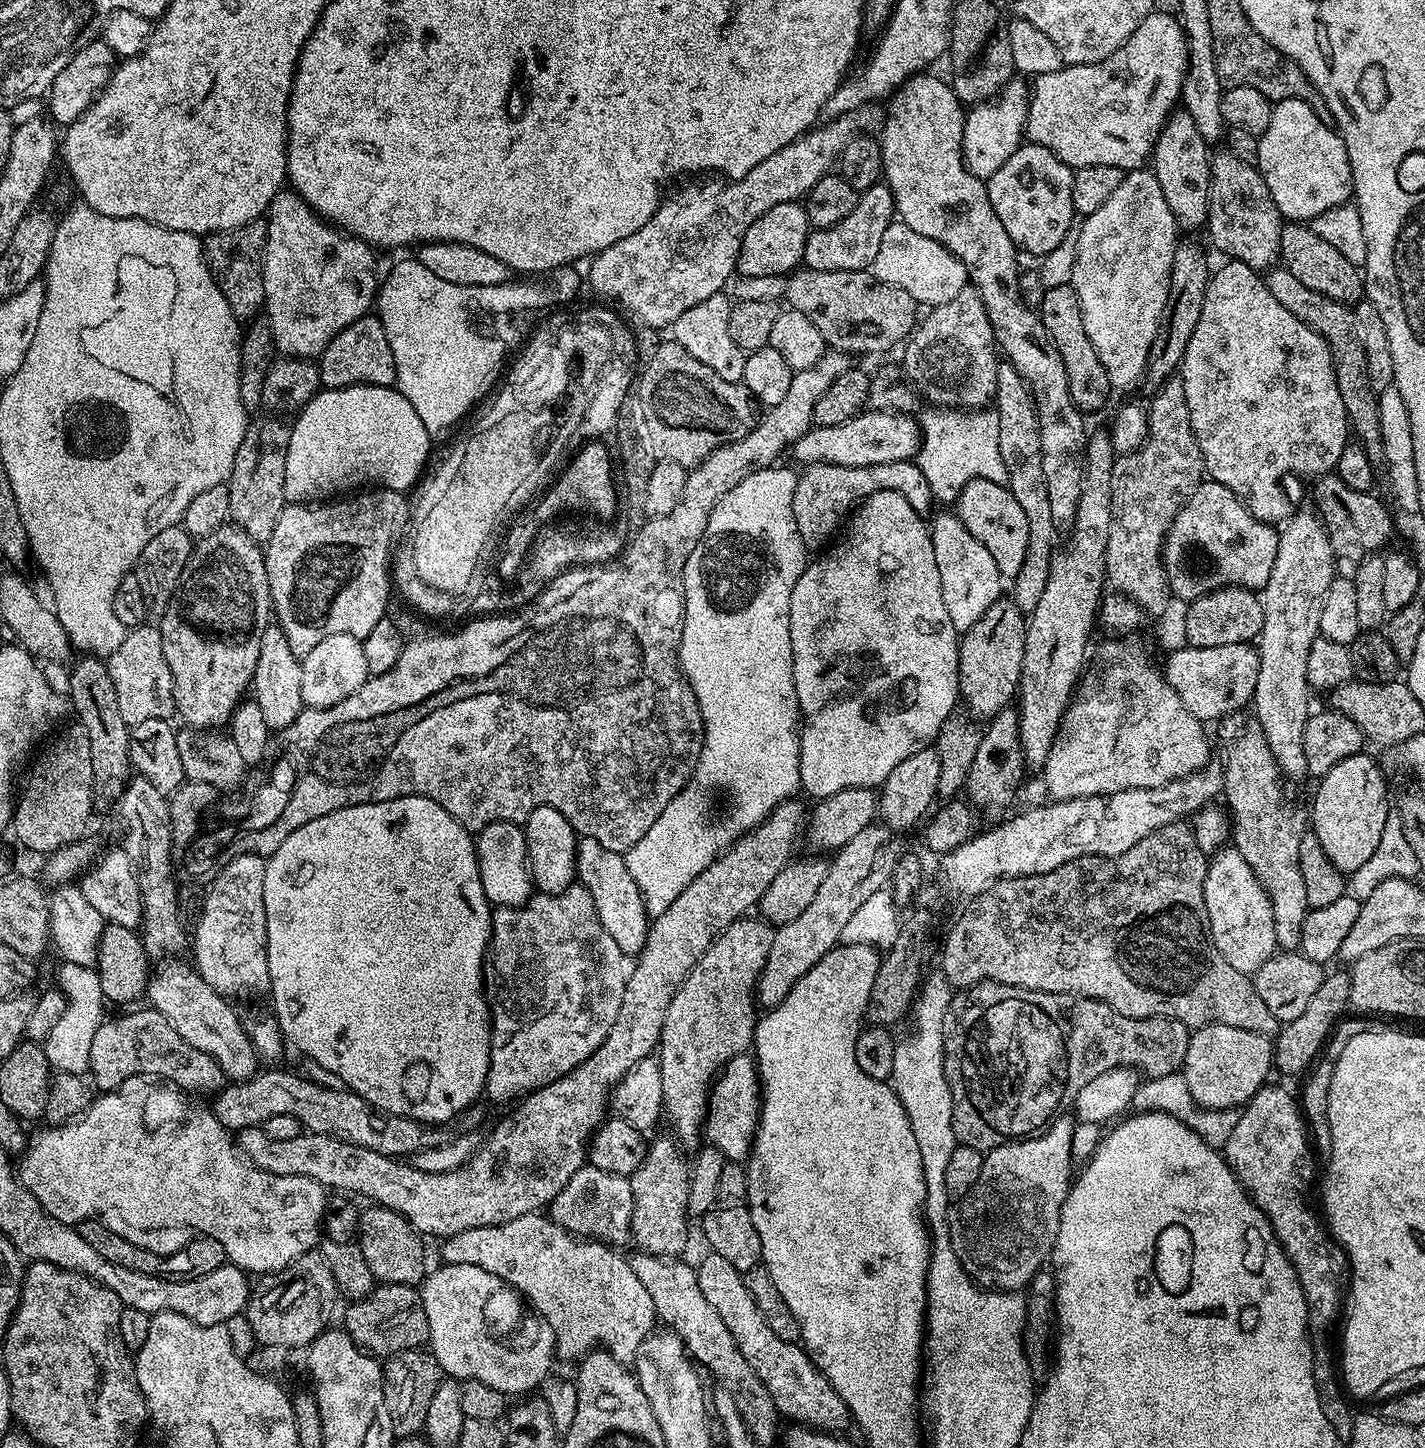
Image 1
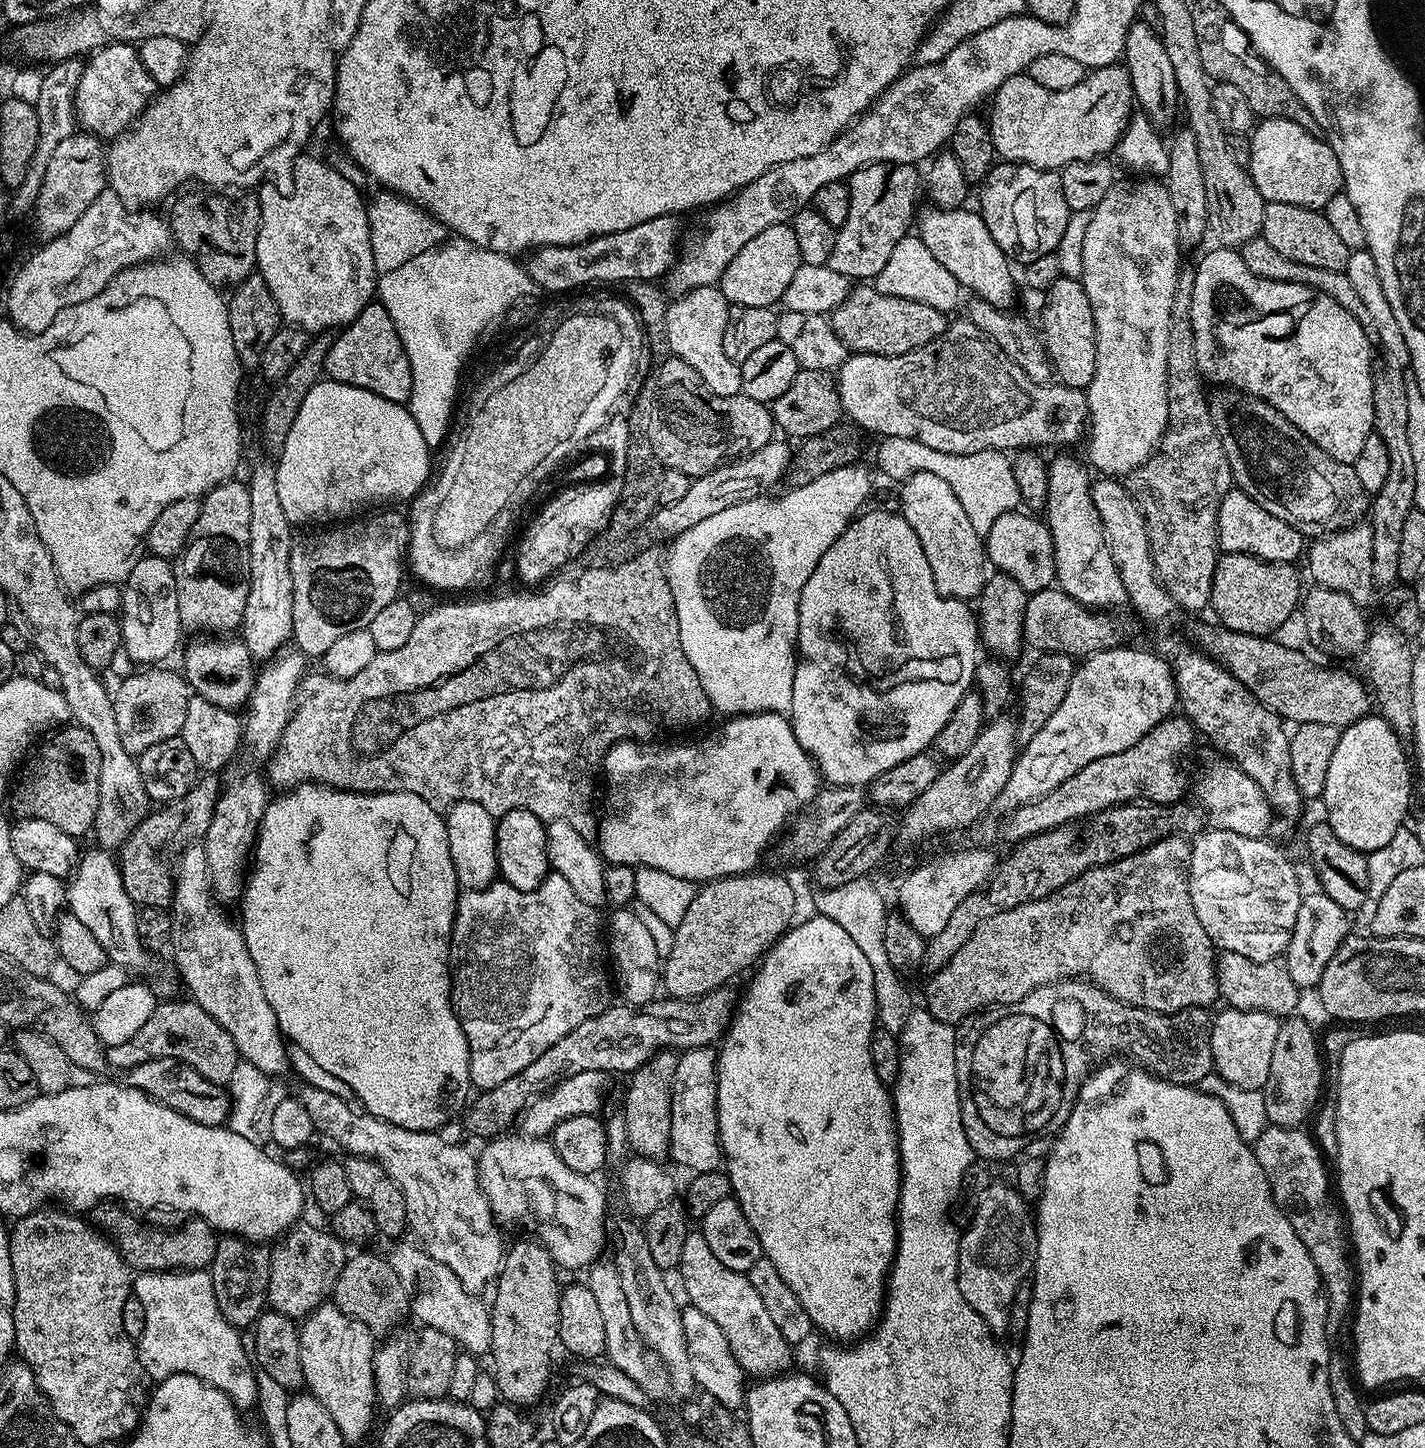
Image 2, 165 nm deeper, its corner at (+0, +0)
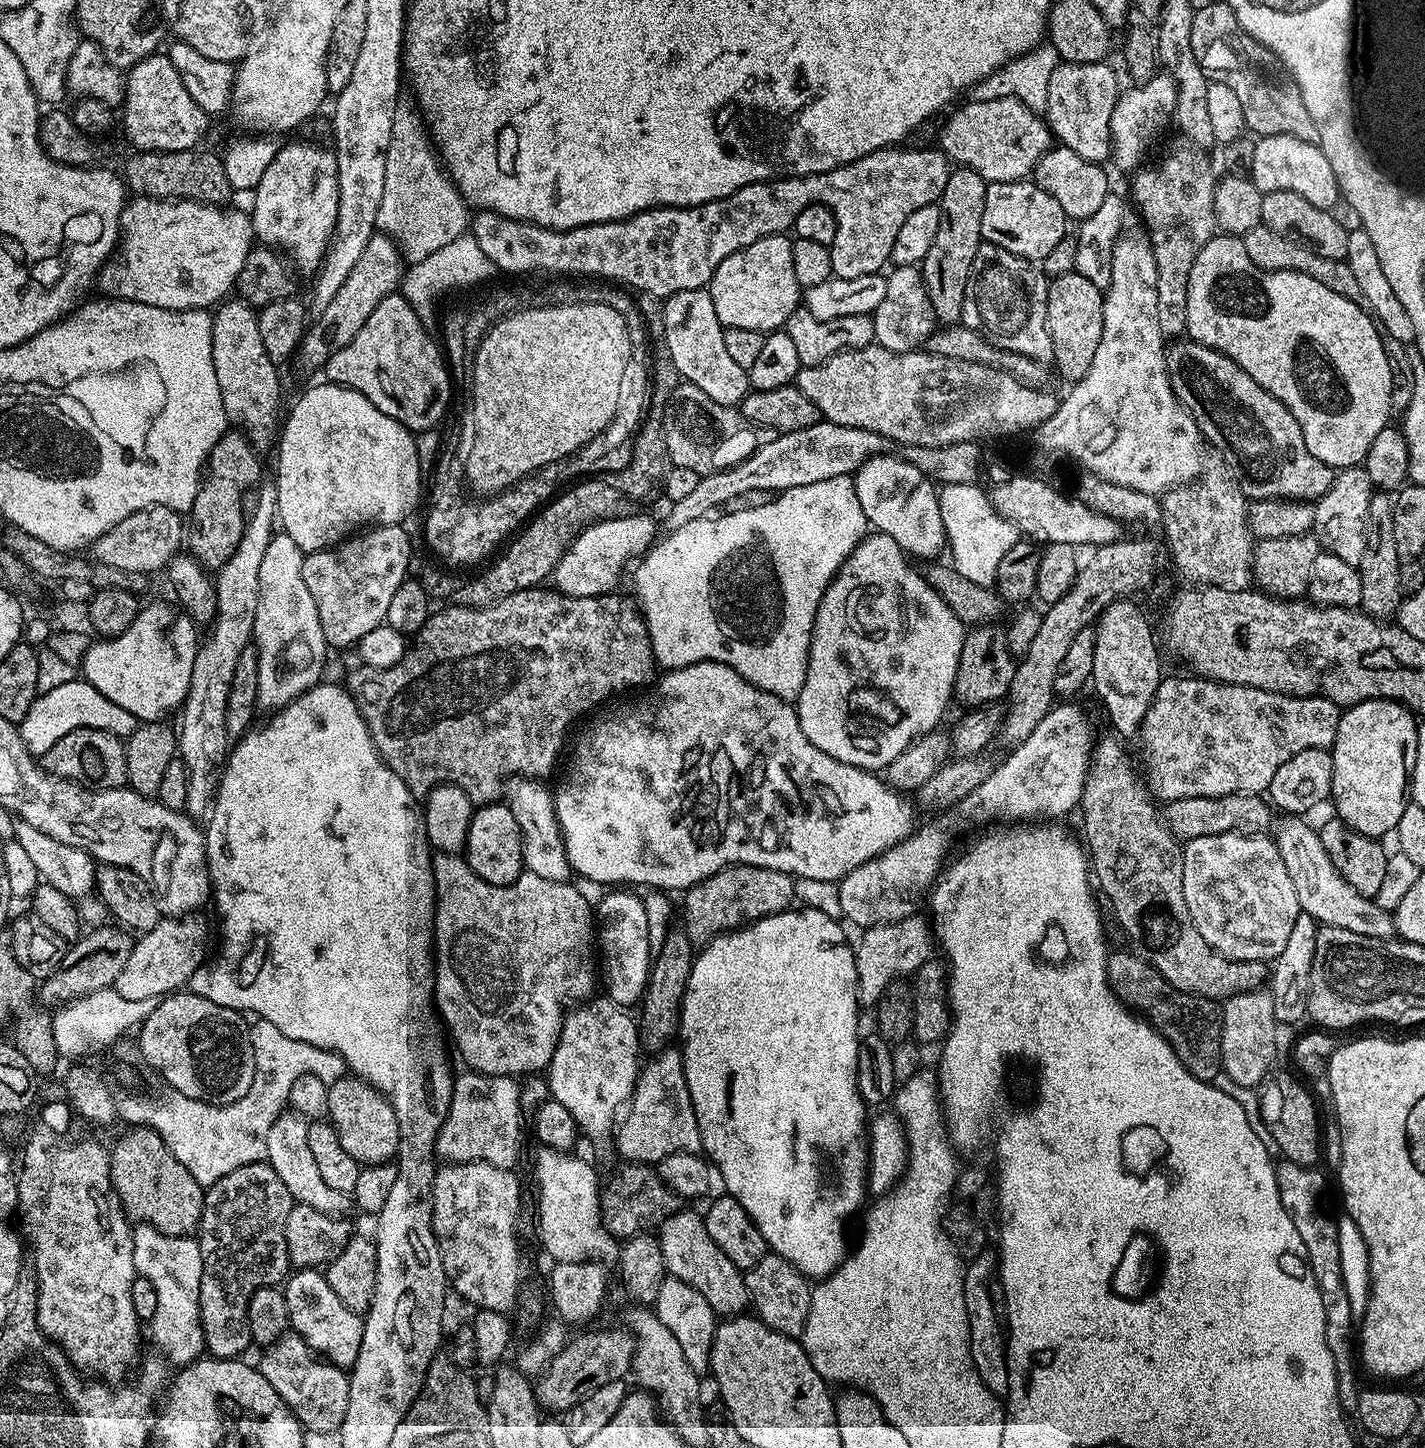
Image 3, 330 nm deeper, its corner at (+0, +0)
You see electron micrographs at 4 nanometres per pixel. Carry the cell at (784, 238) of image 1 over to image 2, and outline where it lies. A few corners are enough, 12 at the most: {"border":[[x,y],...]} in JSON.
{"border":[[794,230],[750,238],[718,286],[729,305],[772,308],[800,265]]}

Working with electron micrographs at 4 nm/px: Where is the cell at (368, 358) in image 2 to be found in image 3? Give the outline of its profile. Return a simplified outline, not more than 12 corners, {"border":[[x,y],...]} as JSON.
{"border":[[404,295],[334,353],[353,388],[413,434],[454,396],[441,345]]}

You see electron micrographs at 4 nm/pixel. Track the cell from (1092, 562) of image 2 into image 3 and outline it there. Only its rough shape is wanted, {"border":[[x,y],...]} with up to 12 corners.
{"border":[[1131,599],[1094,625],[1096,687],[1135,737],[1162,679],[1156,636]]}

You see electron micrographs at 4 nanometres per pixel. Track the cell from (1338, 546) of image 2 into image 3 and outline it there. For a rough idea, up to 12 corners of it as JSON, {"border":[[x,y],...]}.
{"border":[[1342,468],[1314,504],[1323,551],[1360,565],[1373,491]]}

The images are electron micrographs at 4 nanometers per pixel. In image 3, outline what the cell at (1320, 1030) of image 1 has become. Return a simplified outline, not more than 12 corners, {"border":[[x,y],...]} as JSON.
{"border":[[1278,1072],[1258,1092],[1284,1160],[1322,1156],[1318,1101]]}

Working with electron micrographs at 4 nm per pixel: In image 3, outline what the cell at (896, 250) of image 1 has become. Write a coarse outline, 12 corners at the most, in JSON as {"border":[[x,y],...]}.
{"border":[[893,267],[875,343],[914,352],[936,324],[919,267]]}

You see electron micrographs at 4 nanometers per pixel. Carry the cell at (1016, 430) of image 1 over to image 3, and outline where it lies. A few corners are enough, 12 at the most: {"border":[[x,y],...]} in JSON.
{"border":[[981,242],[960,320],[1051,361],[1049,277]]}

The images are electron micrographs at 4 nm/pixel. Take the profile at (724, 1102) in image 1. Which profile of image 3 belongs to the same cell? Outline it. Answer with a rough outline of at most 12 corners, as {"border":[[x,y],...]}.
{"border":[[681,1049],[655,1053],[614,1132],[628,1162],[701,1151]]}

